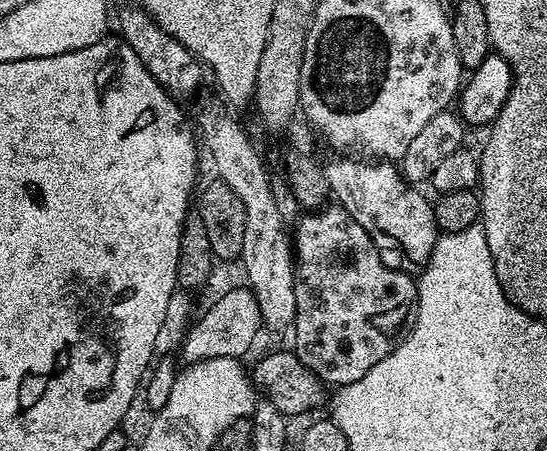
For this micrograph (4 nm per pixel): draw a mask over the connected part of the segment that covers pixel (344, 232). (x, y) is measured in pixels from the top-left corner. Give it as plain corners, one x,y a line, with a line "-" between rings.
328,204
319,212
308,212
303,215
295,223
294,229
294,304
296,305
296,320
294,323
294,331
296,330
296,346
294,352
302,360
302,364
306,364
306,368
310,368
310,372
314,372
320,377
320,381
332,388
349,386
354,384
354,380
362,380
362,376
366,376
366,372
370,372
370,368
374,368
374,364
378,364
378,360
382,360
386,356
392,354
392,350
400,345
401,338
404,337
409,329
410,323
416,316
416,288
417,279
412,278
403,269
395,270
392,266
384,263
385,255
376,249
376,245
370,240
370,236
362,228
362,224
358,224
358,220
351,218
339,204

